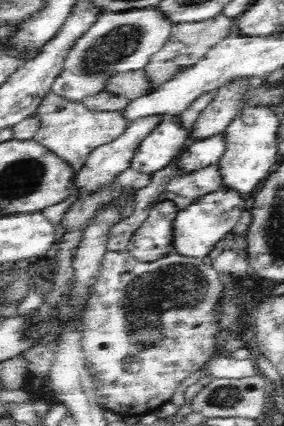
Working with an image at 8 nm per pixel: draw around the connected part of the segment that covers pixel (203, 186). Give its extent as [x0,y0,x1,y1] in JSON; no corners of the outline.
[166,163,223,200]

